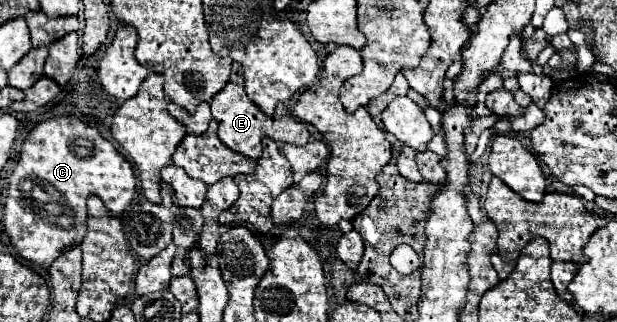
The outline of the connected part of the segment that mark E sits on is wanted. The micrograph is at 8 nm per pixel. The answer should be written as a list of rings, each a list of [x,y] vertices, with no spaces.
[[[230,74],[230,80],[232,78],[234,78],[234,82],[240,82],[240,84],[229,81],[220,90],[220,94],[214,94],[214,98],[210,100],[212,116],[218,122],[218,138],[228,148],[232,148],[234,152],[240,152],[244,156],[246,154],[258,154],[258,158],[260,158],[264,136],[274,138],[276,142],[288,142],[288,144],[296,144],[296,146],[304,146],[310,140],[310,132],[308,132],[306,124],[302,120],[298,120],[294,114],[290,114],[284,104],[276,106],[274,116],[266,116],[254,102],[250,102],[250,98],[246,98],[246,92],[244,92],[244,86],[242,86],[244,84],[242,74],[240,74],[240,78]]]

